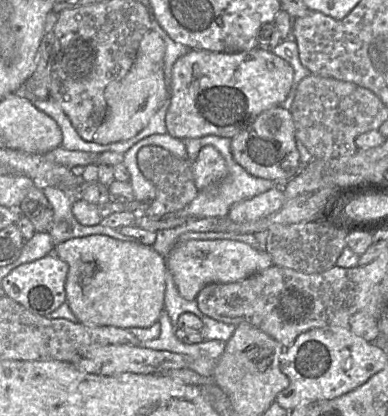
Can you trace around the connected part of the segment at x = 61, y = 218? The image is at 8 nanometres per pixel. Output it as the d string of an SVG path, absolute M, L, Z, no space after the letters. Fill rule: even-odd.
M45 186L43 192L53 208L52 228L48 232L53 241L53 248L71 238L95 234L106 235L118 240L135 240L122 235L121 228L110 228L100 223L93 226L80 224L72 213L75 199L68 192L55 186Z

